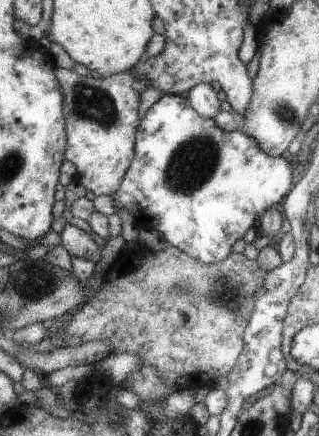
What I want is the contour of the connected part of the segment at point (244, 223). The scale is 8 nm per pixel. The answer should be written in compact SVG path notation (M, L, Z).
M165 93L147 109L143 119L138 121L138 131L135 132L135 155L131 158L130 168L127 169L126 175L123 176L119 187L109 195L113 201L115 212L128 211L133 216L136 227L150 229L161 233L163 239L183 251L191 258L195 258L203 263L217 263L225 259L229 255L231 245L243 237L243 233L255 225L257 215L260 215L267 207L275 206L279 199L283 199L283 195L291 189L291 167L283 157L271 157L259 145L243 134L241 131L235 130L228 132L227 130L219 129L215 125L215 121L201 117L190 105L187 98L181 95L169 95Z

